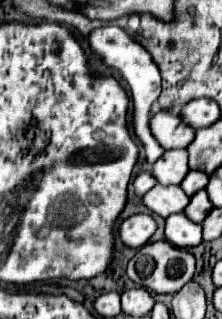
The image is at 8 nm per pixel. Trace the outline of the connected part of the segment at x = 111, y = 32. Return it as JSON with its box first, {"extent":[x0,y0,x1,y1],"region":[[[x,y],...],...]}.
{"extent":[88,26,164,164],"region":[[[104,26],[104,28],[98,28],[94,30],[90,36],[88,36],[88,44],[90,44],[90,50],[94,56],[100,58],[102,66],[108,68],[108,70],[116,70],[122,80],[130,86],[130,94],[132,94],[132,102],[134,102],[134,112],[132,112],[132,126],[134,126],[134,134],[136,138],[142,142],[144,146],[144,152],[146,152],[146,160],[152,164],[156,162],[156,158],[160,158],[164,154],[164,148],[156,142],[156,138],[152,136],[150,132],[150,126],[148,126],[148,120],[150,120],[150,114],[152,114],[152,104],[158,100],[160,96],[160,72],[158,72],[158,66],[152,62],[150,54],[146,52],[146,48],[136,40],[132,38],[126,30],[118,28],[118,26]]]}

